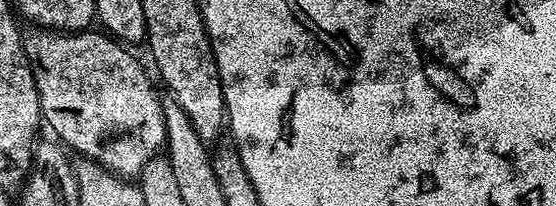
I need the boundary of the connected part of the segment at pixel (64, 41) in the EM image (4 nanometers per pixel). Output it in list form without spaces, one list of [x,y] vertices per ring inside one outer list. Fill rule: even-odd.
[[[45,28],[31,31],[24,41],[40,96],[43,123],[50,125],[59,134],[57,137],[71,151],[82,154],[83,159],[98,162],[123,180],[137,179],[145,165],[159,157],[167,145],[163,99],[154,91],[155,79],[146,75],[145,68],[123,43],[105,32],[94,28],[77,32]]]

